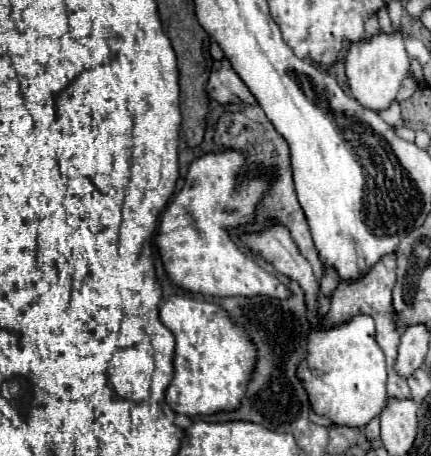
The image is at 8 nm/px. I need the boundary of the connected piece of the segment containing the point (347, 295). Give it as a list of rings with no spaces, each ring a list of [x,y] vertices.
[[[389,253],[389,255],[381,257],[365,275],[357,277],[355,281],[341,281],[331,295],[331,311],[327,313],[327,325],[335,325],[339,321],[351,319],[355,313],[371,315],[377,325],[377,343],[383,349],[385,359],[387,359],[387,375],[389,375],[387,393],[397,395],[397,397],[409,397],[407,379],[395,371],[397,347],[399,347],[399,339],[401,339],[401,327],[397,325],[397,313],[391,303],[391,291],[395,287],[395,267],[397,267],[395,253]]]

